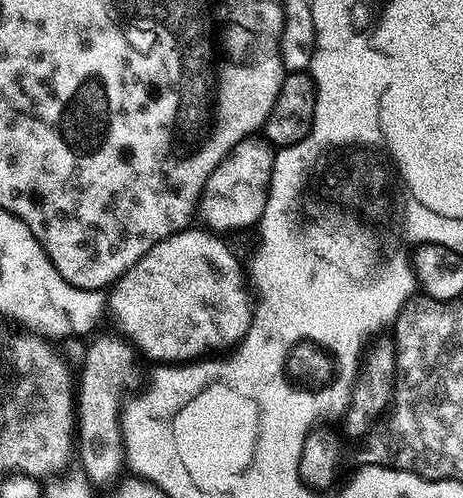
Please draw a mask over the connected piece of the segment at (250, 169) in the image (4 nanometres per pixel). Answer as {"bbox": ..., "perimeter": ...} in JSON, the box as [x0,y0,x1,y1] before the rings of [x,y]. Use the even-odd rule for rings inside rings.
{"bbox":[198,136,276,230],"perimeter":[[[262,136],[246,137],[209,175],[199,199],[198,216],[208,221],[212,230],[247,229],[258,226],[263,218],[267,192],[271,186],[271,172],[275,162],[276,150]]]}

